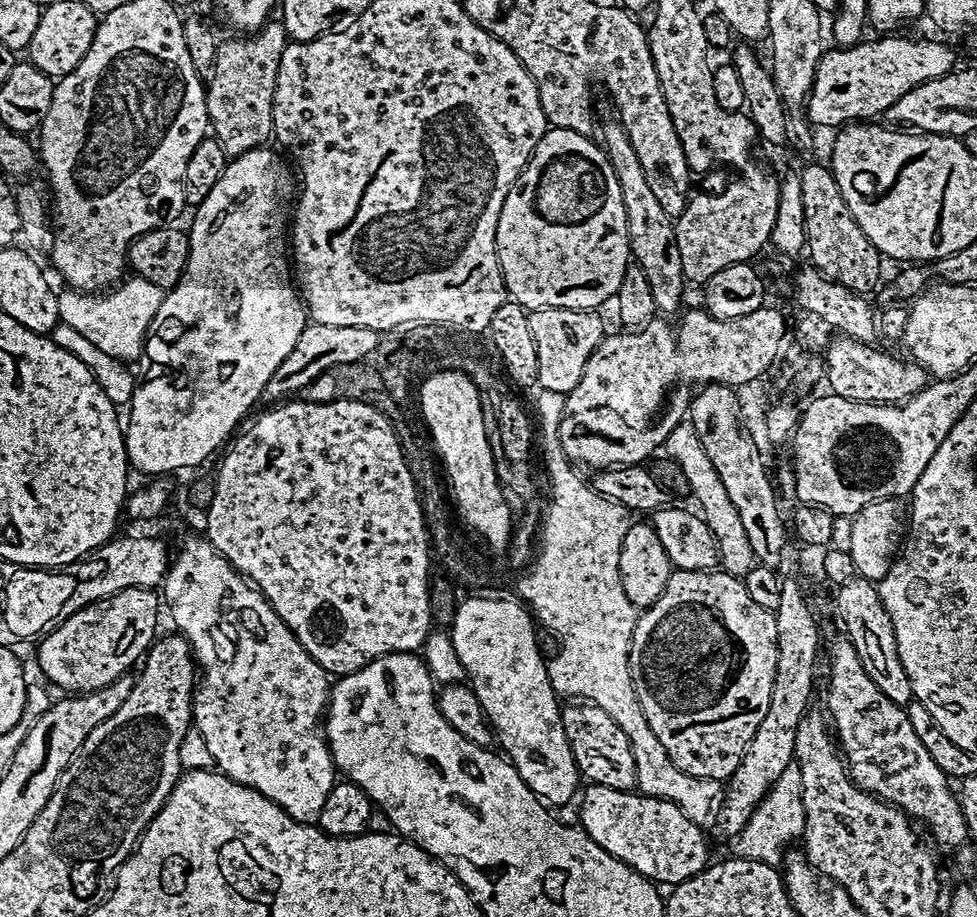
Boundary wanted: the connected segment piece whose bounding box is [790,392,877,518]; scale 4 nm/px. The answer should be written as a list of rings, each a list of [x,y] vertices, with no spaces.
[[[825,392],[824,395],[812,399],[799,413],[796,431],[790,437],[792,444],[792,480],[796,483],[796,500],[802,504],[819,506],[835,516],[854,517],[867,504],[876,501],[872,492],[852,492],[852,488],[844,488],[840,480],[836,480],[836,472],[832,472],[832,460],[828,460],[828,452],[832,452],[832,440],[848,428],[848,424],[860,424],[856,416],[864,416],[864,412],[856,412],[856,402],[841,395]]]

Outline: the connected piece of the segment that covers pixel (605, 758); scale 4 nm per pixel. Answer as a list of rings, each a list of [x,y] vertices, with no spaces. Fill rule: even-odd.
[[[568,702],[563,705],[560,721],[574,762],[585,781],[623,792],[636,788],[636,754],[632,751],[632,742],[622,734],[622,726],[618,726],[606,710],[587,702]]]

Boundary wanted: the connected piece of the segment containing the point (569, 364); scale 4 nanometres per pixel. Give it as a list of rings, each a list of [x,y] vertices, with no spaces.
[[[538,308],[528,312],[528,326],[536,351],[536,378],[539,387],[563,394],[578,384],[590,354],[604,339],[606,329],[592,310],[578,308]]]

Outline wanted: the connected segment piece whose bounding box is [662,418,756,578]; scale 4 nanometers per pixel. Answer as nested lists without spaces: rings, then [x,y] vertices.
[[[690,418],[680,420],[662,446],[667,457],[676,461],[678,466],[682,468],[684,477],[686,477],[687,491],[689,494],[691,492],[698,502],[701,508],[699,508],[699,511],[715,536],[719,550],[719,567],[724,572],[730,573],[731,576],[744,577],[752,567],[755,567],[756,559],[750,547],[750,542],[747,541],[742,518],[738,517],[738,512],[734,509],[734,504],[726,492],[726,486],[723,485],[714,464],[702,449],[692,420]]]

